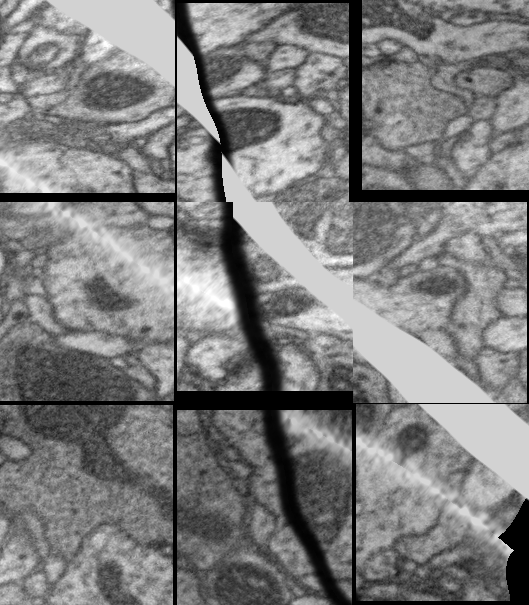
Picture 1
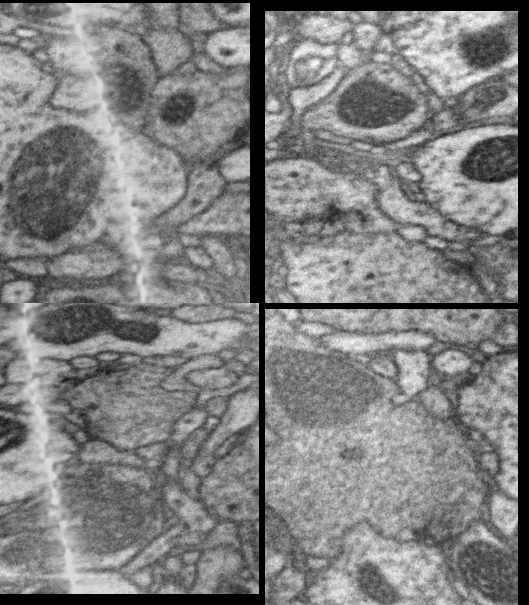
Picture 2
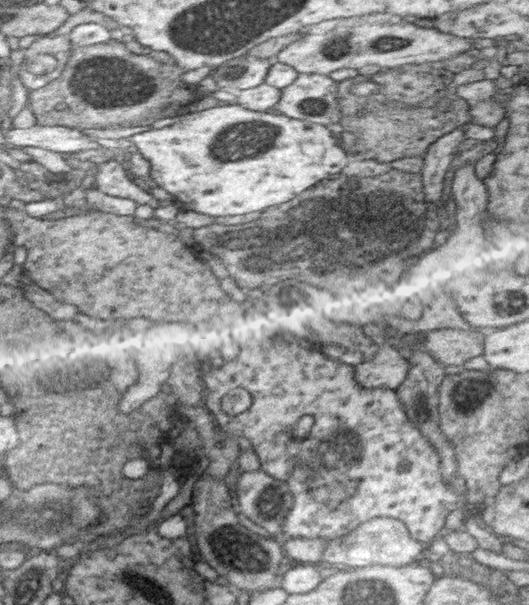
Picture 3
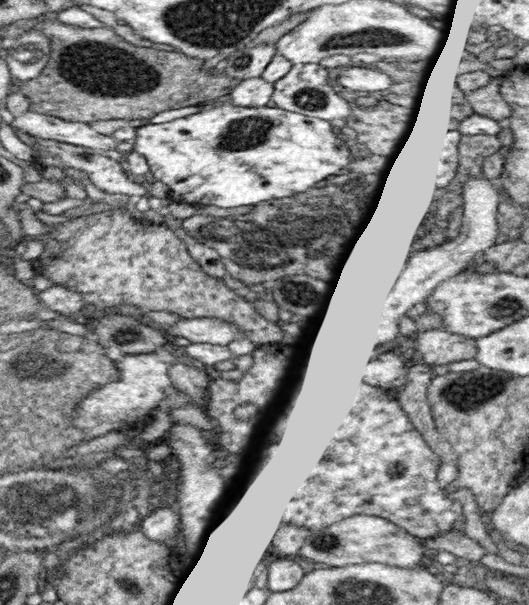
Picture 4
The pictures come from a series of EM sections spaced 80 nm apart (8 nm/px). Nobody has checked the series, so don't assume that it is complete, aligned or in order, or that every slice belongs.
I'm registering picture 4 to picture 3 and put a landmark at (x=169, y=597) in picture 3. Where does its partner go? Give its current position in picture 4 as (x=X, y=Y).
(x=153, y=594)

